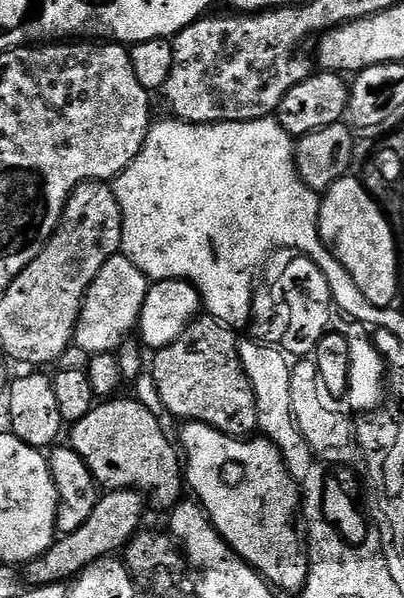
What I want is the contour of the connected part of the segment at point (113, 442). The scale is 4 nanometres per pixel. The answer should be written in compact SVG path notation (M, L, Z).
M107 398L96 403L91 412L85 414L85 418L81 418L81 422L70 425L69 446L74 452L81 454L85 466L89 466L95 483L99 485L100 489L120 492L123 488L130 488L132 492L146 497L150 507L152 504L155 508L170 510L185 496L185 468L184 465L179 465L180 453L173 440L173 445L171 445L170 438L163 433L162 422L141 401L119 399Z

